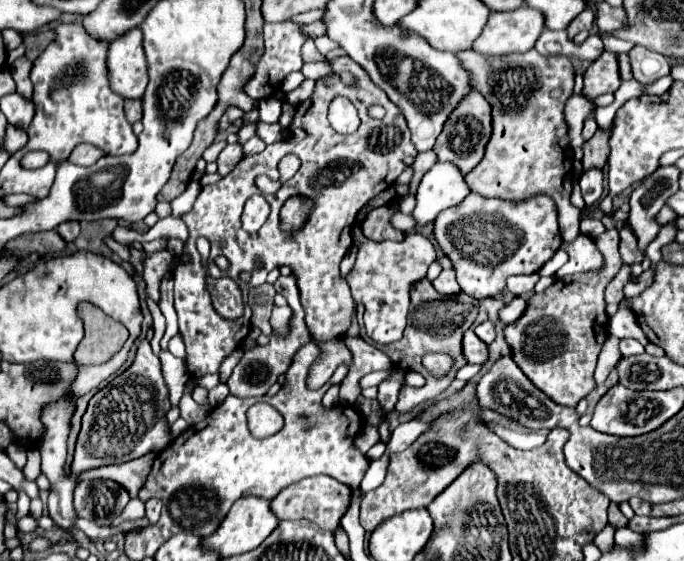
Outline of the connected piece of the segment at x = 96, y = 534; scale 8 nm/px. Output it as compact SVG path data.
M77 518L74 526L88 538L105 540L119 533L128 532L130 528L136 528L136 526L148 526L148 520L142 518L142 520L134 520L134 522L124 522L124 524L120 524L117 527L108 527L98 526L90 520Z

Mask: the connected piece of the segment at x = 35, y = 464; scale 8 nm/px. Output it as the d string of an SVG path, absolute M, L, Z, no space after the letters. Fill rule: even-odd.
M28 450L28 462L22 468L22 472L30 482L36 482L36 478L40 476L40 452L38 450Z

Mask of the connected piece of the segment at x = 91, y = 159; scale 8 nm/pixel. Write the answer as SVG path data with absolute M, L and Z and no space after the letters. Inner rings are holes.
M78 144L72 150L68 162L78 164L78 166L92 166L102 156L104 156L104 152L100 148L96 148L96 146L92 146L92 144Z

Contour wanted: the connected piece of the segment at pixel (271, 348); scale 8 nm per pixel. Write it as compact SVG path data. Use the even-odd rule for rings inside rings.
M290 274L290 276L280 276L276 282L274 282L274 288L276 292L280 292L290 308L292 308L292 330L288 330L288 338L280 338L280 334L270 334L270 344L266 346L252 346L252 350L244 350L244 356L240 358L240 362L236 364L230 380L228 380L228 388L230 388L230 394L232 396L240 396L240 398L246 398L246 396L264 396L268 392L268 388L272 384L276 384L278 376L286 374L290 362L292 362L292 356L296 354L298 348L308 344L310 342L310 332L306 328L306 322L304 320L305 312L300 304L300 294L298 294L298 286L296 286L296 276Z

